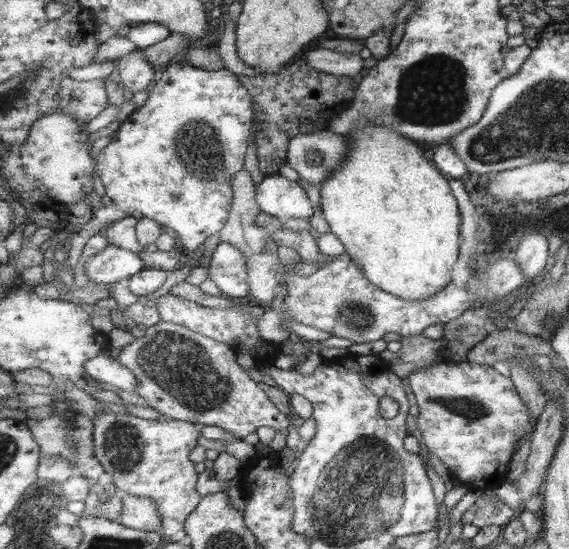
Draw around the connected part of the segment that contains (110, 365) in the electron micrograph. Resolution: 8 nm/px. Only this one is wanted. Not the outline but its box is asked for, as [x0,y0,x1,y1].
[83,354,138,392]

